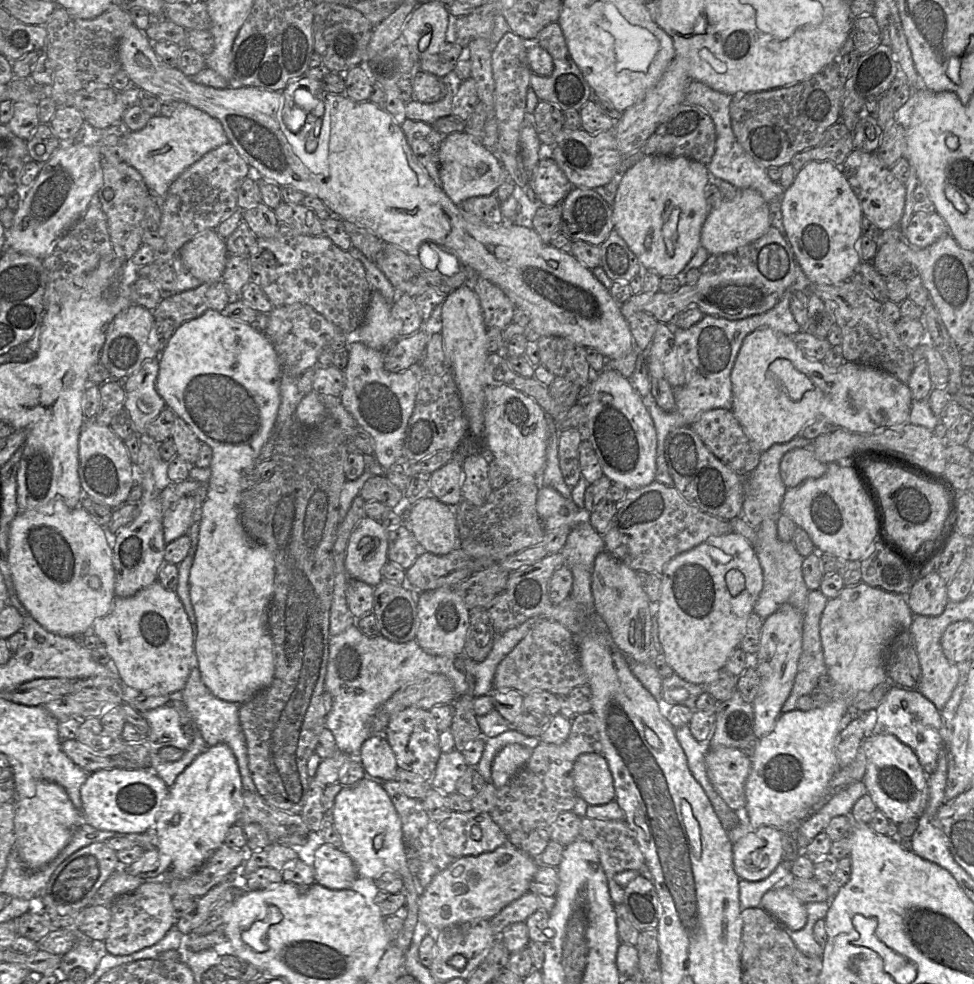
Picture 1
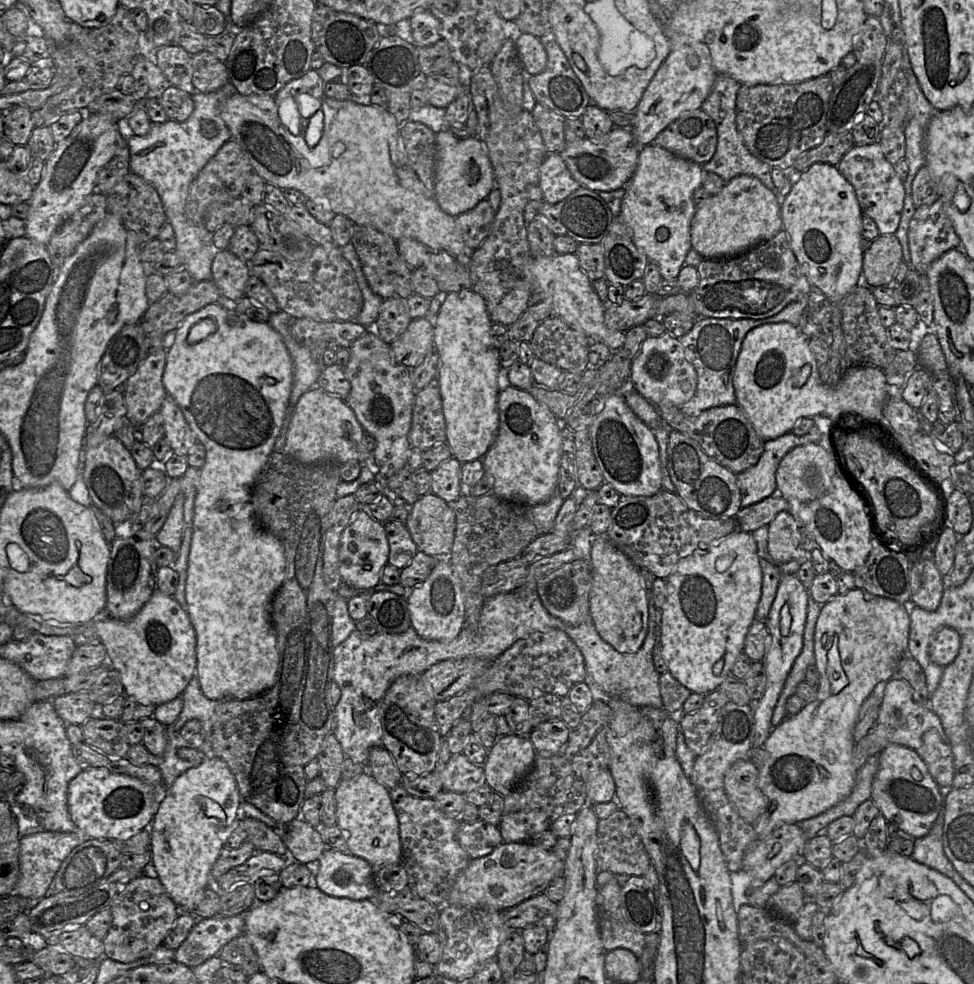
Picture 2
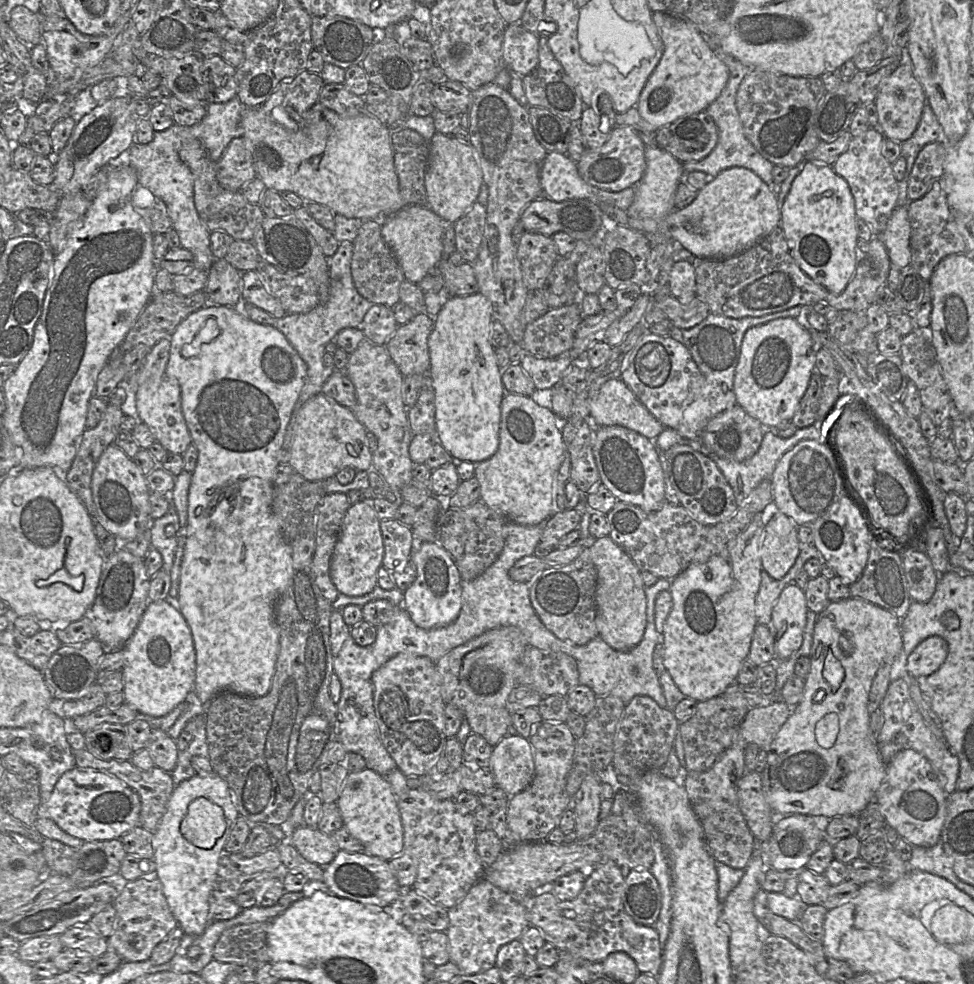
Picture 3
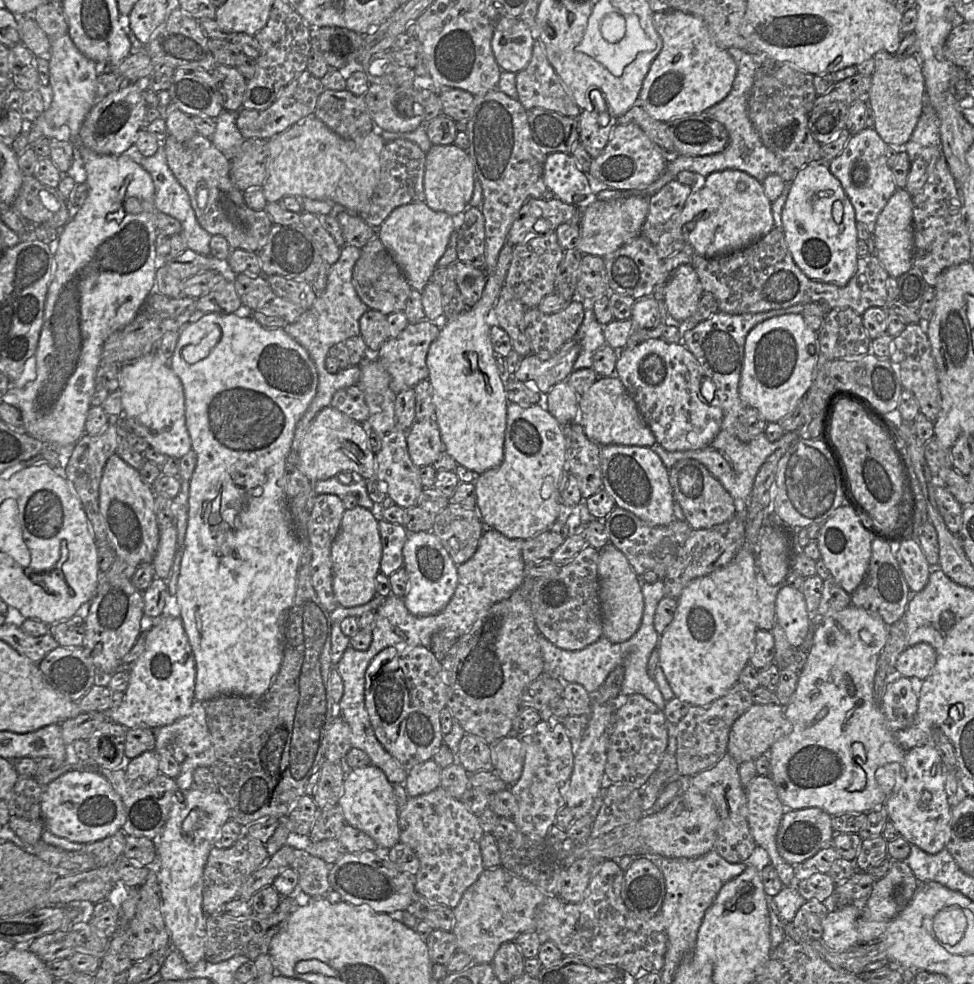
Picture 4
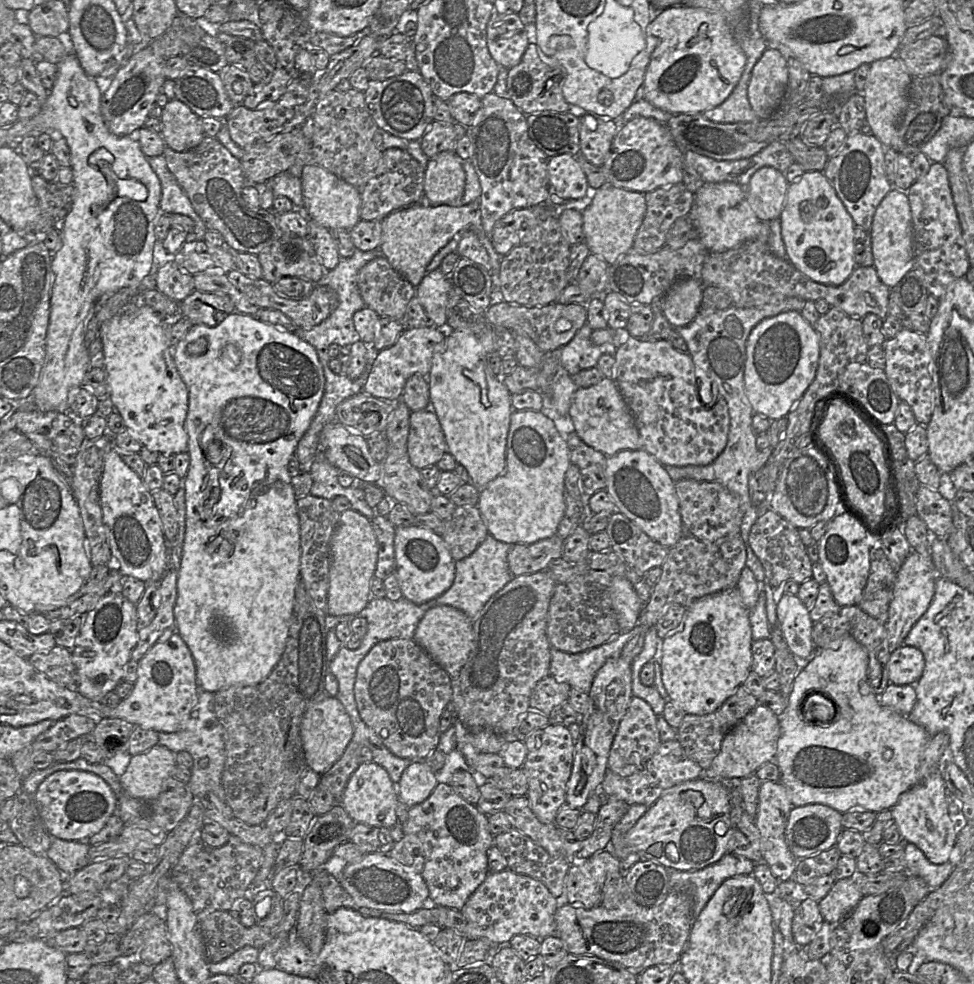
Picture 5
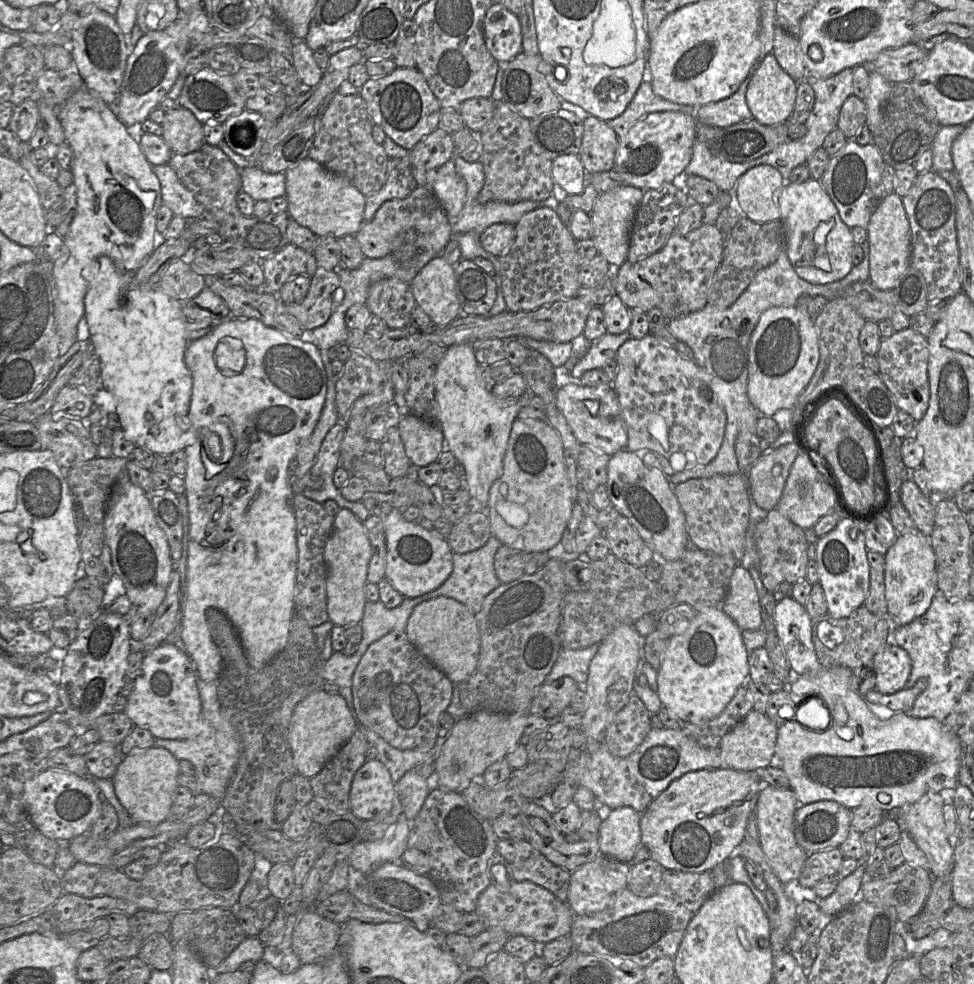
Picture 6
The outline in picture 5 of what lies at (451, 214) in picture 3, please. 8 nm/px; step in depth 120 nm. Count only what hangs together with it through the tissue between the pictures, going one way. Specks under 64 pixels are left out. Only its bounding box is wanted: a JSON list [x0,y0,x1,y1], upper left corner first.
[424,151,466,206]

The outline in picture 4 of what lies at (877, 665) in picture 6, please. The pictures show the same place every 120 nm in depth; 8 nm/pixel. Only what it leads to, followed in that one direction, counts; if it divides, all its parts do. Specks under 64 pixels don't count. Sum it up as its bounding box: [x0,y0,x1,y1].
[895,643,937,681]

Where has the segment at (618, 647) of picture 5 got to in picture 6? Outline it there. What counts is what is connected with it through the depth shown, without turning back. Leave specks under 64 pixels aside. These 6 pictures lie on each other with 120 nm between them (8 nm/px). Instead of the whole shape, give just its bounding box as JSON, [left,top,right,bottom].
[544,644,599,687]

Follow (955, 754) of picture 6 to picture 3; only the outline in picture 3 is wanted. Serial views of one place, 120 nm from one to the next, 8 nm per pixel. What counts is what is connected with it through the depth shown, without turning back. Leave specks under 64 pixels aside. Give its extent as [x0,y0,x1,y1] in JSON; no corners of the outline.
[762,597,903,825]

